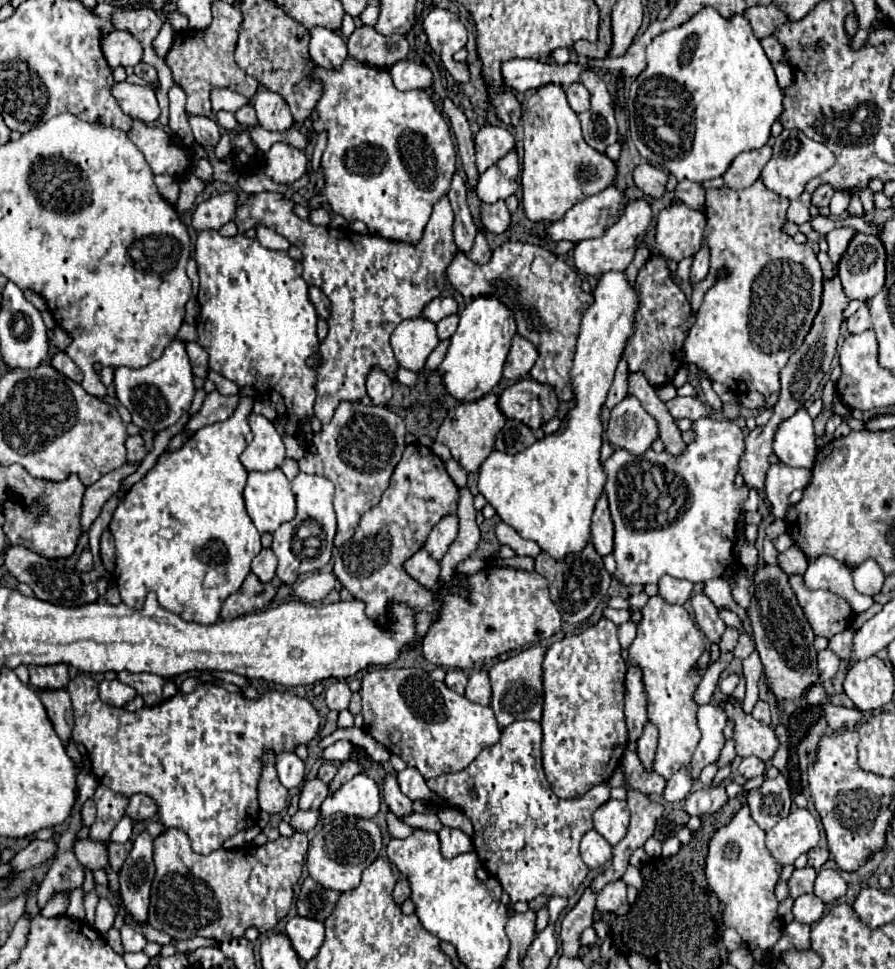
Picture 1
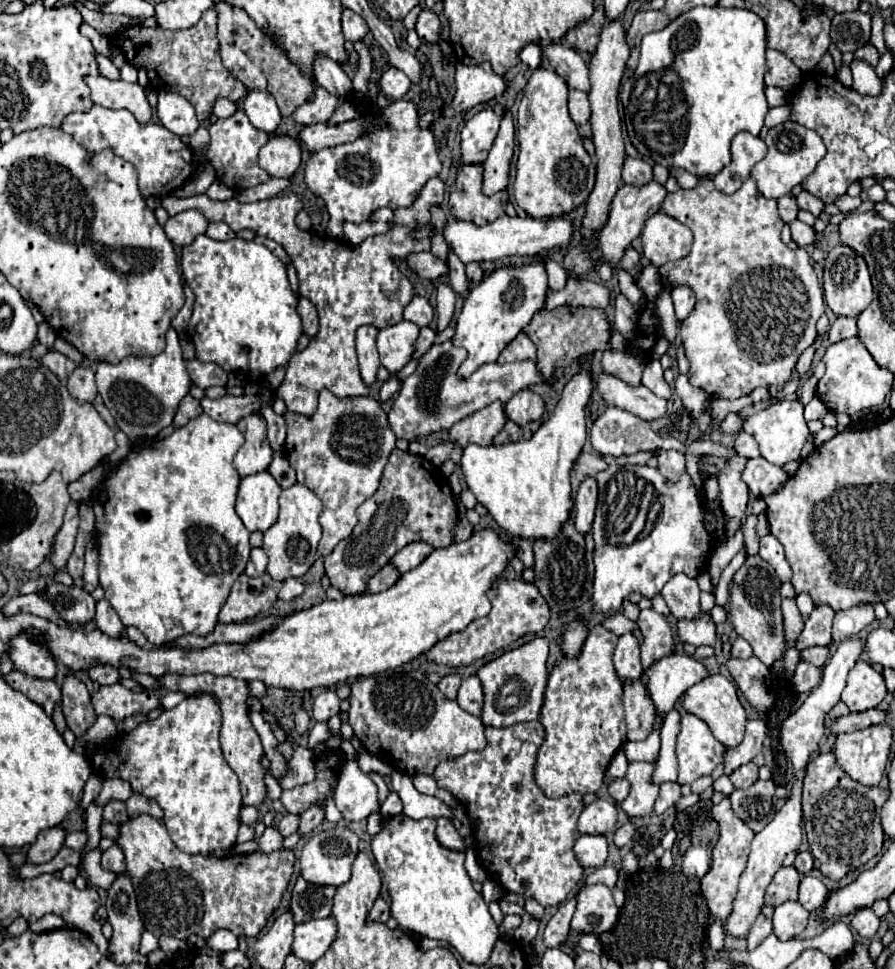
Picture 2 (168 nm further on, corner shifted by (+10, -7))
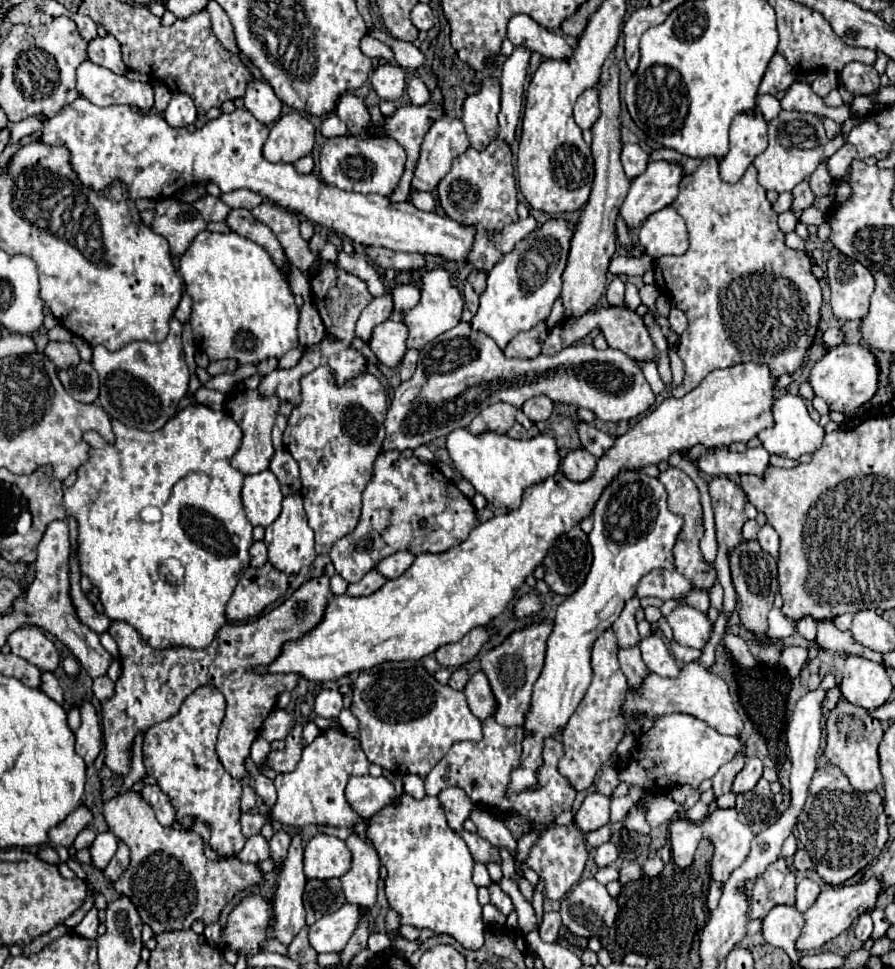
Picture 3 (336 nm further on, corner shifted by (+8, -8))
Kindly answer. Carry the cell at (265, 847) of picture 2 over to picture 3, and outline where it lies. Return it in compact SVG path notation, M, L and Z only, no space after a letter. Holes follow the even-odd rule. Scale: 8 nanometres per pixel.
M256 834L246 840L246 846L238 854L238 858L242 862L264 862L270 858L270 842L262 834Z

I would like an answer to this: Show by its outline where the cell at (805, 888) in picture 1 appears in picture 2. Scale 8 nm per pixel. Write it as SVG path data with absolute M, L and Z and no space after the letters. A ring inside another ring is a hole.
M780 867L772 879L772 883L766 889L766 905L780 905L784 901L796 901L798 899L798 885L800 885L800 873L794 867Z

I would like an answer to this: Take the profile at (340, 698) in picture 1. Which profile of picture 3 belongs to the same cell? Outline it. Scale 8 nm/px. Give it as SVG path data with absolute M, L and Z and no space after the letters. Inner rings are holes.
M322 690L316 696L314 712L324 718L336 718L342 710L342 694L338 690Z

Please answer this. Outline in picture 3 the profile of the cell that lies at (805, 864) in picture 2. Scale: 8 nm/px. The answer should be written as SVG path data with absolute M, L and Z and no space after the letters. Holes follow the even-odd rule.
M798 850L798 852L792 856L792 862L794 862L794 868L800 870L800 872L806 872L806 870L814 868L814 862L810 860L810 856L808 856L806 850Z

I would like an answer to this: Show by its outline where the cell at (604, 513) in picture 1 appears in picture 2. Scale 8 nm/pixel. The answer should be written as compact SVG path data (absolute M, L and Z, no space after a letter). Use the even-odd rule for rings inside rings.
M586 477L580 483L578 493L574 497L574 521L576 521L576 529L582 535L592 529L596 501L598 501L598 485L596 485L596 479L594 477Z

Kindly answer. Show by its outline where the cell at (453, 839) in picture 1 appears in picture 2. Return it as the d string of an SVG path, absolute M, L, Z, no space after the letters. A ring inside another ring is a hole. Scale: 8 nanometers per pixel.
M440 817L438 819L438 827L436 827L436 837L438 841L454 851L464 851L464 841L460 837L460 833L454 829L452 821L448 817Z

